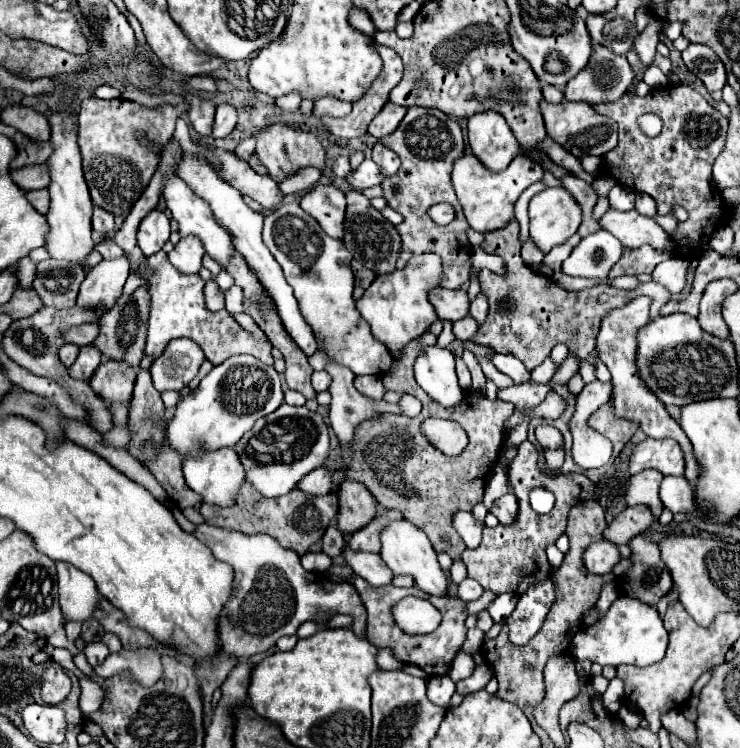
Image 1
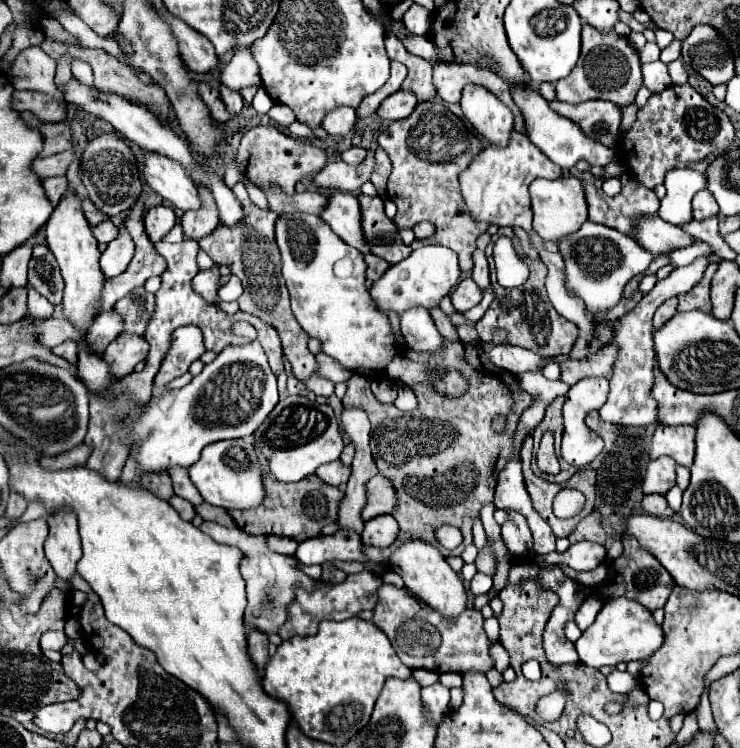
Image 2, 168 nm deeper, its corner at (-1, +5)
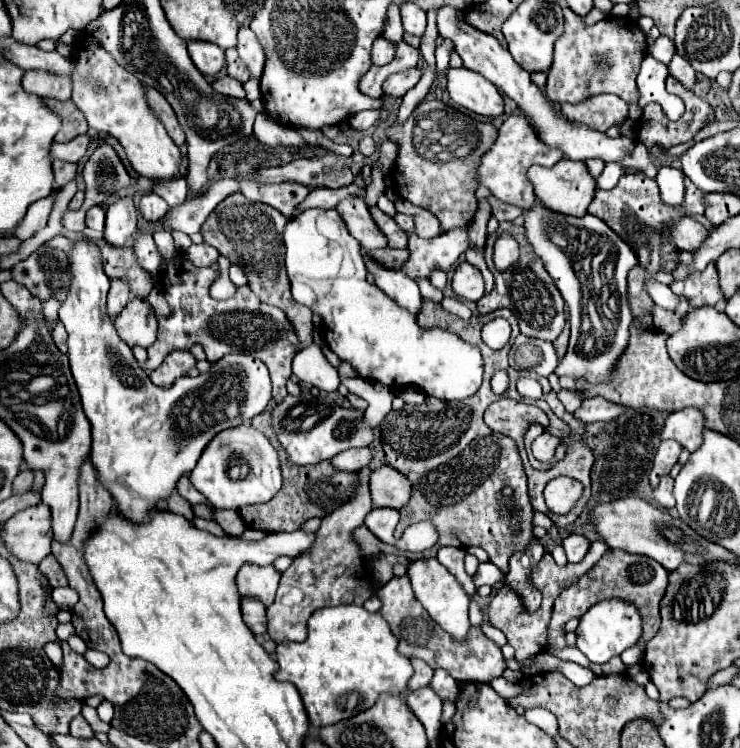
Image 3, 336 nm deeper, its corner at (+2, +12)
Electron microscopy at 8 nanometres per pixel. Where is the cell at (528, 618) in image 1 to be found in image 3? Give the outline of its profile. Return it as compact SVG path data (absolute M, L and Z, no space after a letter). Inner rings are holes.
M608 550L592 570L588 570L584 576L580 576L570 588L562 590L560 596L554 600L550 628L548 628L548 648L550 650L566 648L568 646L566 632L564 632L566 622L572 618L580 618L590 606L594 606L596 602L606 600L606 598L622 598L626 602L636 604L638 610L642 612L642 620L644 620L642 640L650 640L660 628L658 604L666 592L666 586L668 586L668 572L656 560L652 560L648 556L634 556L624 550Z

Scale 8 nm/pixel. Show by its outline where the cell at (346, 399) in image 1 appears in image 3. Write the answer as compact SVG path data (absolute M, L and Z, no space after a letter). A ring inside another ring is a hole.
M370 466L356 472L358 484L350 500L322 520L322 526L316 532L314 548L308 554L294 558L292 566L286 572L282 572L276 600L266 612L268 634L274 642L306 640L306 622L312 616L312 612L316 612L318 608L340 606L340 604L364 604L372 596L370 580L360 576L363 571L363 557L360 556L360 549L352 537L354 529L363 524L364 518L372 510L368 476L370 476Z

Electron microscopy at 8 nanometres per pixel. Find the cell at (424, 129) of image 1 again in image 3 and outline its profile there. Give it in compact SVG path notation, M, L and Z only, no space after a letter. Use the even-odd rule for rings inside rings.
M426 98L422 100L410 118L404 124L392 124L386 130L388 140L392 140L398 146L398 158L392 170L392 190L398 198L412 202L414 206L420 206L428 212L432 212L442 226L442 232L450 232L454 228L466 228L472 224L478 202L476 202L476 168L482 158L482 154L494 144L496 140L496 128L492 122L480 122L472 114L464 114L448 104L444 104L438 98Z

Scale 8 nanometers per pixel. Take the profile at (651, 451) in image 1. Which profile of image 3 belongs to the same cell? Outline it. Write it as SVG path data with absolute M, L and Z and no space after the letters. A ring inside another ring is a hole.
M684 408L680 412L668 414L666 424L660 432L662 440L676 440L688 452L694 452L702 444L702 414L696 408Z

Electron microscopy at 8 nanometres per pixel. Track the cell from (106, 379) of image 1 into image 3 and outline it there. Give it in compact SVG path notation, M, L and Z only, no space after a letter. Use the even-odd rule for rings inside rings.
M134 298L114 320L114 328L118 336L130 348L148 348L156 340L156 318L154 310L148 302Z

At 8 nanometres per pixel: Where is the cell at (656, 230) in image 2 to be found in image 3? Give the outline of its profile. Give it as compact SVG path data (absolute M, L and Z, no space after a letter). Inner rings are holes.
M682 216L678 222L674 222L670 228L670 238L674 240L676 248L680 250L688 250L694 252L698 248L698 244L704 242L704 238L708 236L708 230L702 228L702 224L690 220L688 216Z

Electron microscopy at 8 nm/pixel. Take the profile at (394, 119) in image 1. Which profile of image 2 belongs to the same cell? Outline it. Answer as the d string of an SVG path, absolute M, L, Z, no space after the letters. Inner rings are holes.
M399 89L393 95L389 95L385 103L381 103L381 107L377 109L377 115L387 121L397 121L401 117L409 117L415 105L417 105L417 97L411 91Z

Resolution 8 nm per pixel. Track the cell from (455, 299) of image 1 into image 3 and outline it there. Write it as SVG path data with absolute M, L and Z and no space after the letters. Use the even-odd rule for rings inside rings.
M462 262L454 272L452 290L458 298L468 300L468 302L476 302L478 298L482 298L484 296L484 282L482 282L480 270L468 262Z

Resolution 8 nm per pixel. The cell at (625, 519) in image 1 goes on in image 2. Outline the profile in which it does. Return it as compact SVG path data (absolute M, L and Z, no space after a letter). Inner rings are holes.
M659 493L645 495L645 499L643 499L643 509L645 509L649 515L655 515L655 517L673 517L673 515L675 515L675 511L669 507L665 495L659 495Z

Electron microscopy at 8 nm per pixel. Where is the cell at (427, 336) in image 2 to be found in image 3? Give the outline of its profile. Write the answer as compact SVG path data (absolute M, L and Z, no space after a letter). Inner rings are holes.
M362 250L362 254L366 260L366 268L376 278L376 286L380 290L384 290L400 308L404 308L416 316L422 308L422 296L420 296L418 284L414 280L408 280L408 276L404 276L398 270L388 270L388 268L376 264L374 260L368 258L368 254L364 250Z

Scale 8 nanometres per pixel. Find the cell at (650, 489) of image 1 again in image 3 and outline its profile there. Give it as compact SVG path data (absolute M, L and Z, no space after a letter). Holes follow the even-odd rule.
M666 440L666 442L662 442L662 444L660 444L660 448L658 448L656 456L654 456L652 472L650 472L650 476L648 476L648 478L650 478L650 486L652 486L652 488L656 488L656 486L658 486L658 482L660 482L660 478L662 478L662 476L670 474L672 466L678 462L680 450L682 450L682 446L680 446L678 442L674 442L674 440Z

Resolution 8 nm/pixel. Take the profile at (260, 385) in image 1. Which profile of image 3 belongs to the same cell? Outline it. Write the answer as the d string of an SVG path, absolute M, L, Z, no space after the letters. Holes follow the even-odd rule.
M74 240L68 256L70 286L66 300L60 306L60 322L68 332L68 358L70 370L76 380L84 414L92 424L92 452L90 458L98 470L100 482L112 492L116 510L132 520L146 522L148 510L156 506L158 500L168 498L176 488L176 482L182 474L188 474L206 444L222 430L250 424L250 420L262 414L272 402L272 384L268 368L262 360L250 354L228 354L218 362L212 362L208 372L198 374L196 378L182 376L170 388L152 384L148 374L138 366L132 350L118 338L114 324L106 316L106 294L110 288L110 278L102 268L100 248L88 240Z

